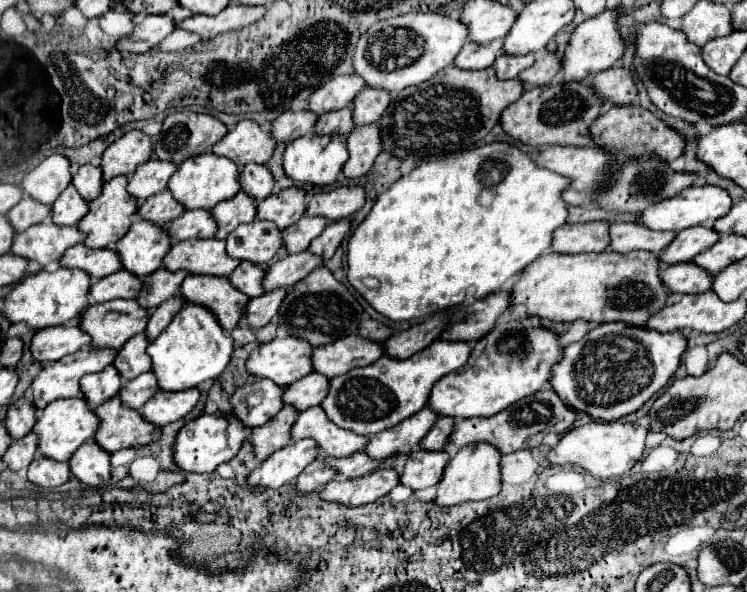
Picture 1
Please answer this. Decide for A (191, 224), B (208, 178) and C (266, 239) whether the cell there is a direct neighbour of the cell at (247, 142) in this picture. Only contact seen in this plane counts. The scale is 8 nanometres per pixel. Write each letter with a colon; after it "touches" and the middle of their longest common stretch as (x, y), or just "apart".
A: apart
B: touches (226, 157)
C: apart

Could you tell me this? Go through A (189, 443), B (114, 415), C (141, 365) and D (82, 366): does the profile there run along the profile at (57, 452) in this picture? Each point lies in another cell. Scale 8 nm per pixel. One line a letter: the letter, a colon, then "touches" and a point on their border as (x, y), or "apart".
A: apart
B: touches (98, 423)
C: apart
D: touches (59, 398)

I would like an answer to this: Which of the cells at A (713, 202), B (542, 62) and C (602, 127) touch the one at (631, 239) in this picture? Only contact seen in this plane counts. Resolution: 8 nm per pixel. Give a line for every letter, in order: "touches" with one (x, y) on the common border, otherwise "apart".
A: touches (653, 228)
B: apart
C: apart

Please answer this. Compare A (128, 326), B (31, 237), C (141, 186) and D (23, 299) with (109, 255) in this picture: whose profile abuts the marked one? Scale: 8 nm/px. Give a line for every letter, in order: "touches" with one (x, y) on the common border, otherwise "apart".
A: apart
B: touches (70, 247)
C: apart
D: touches (79, 268)

